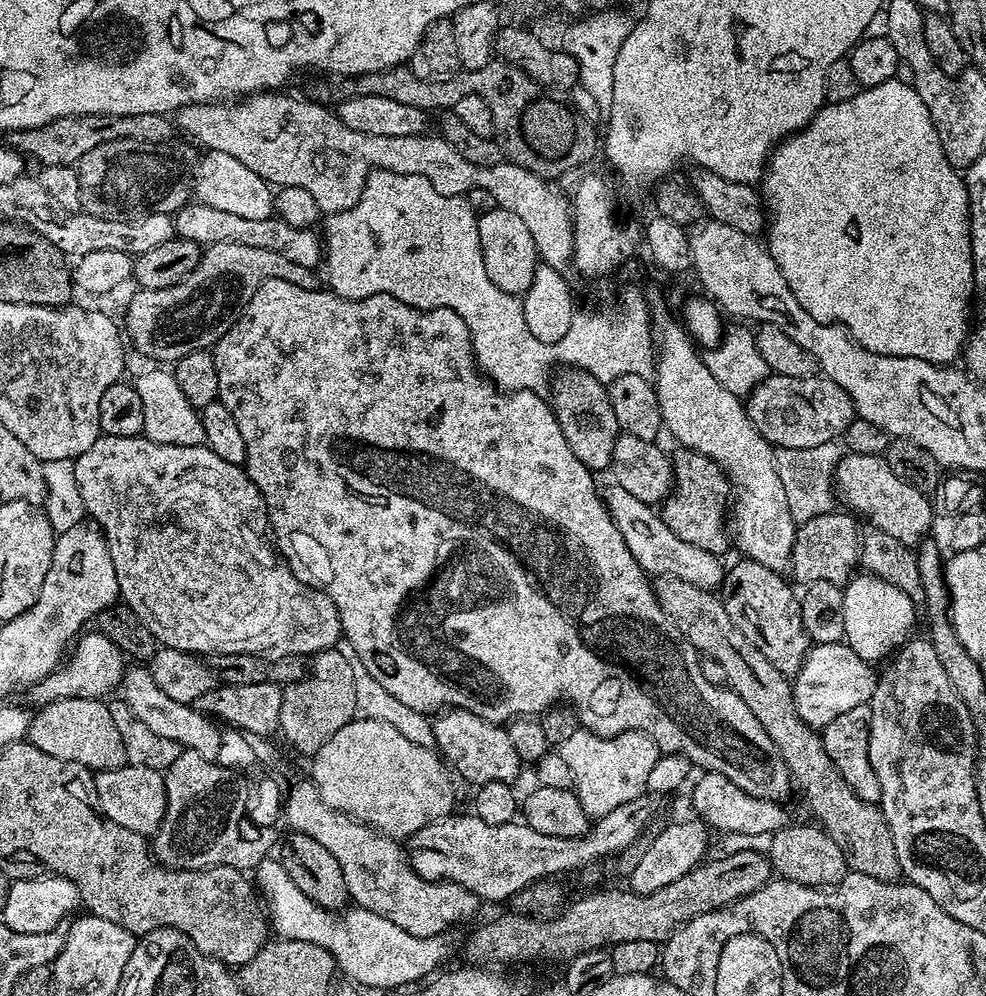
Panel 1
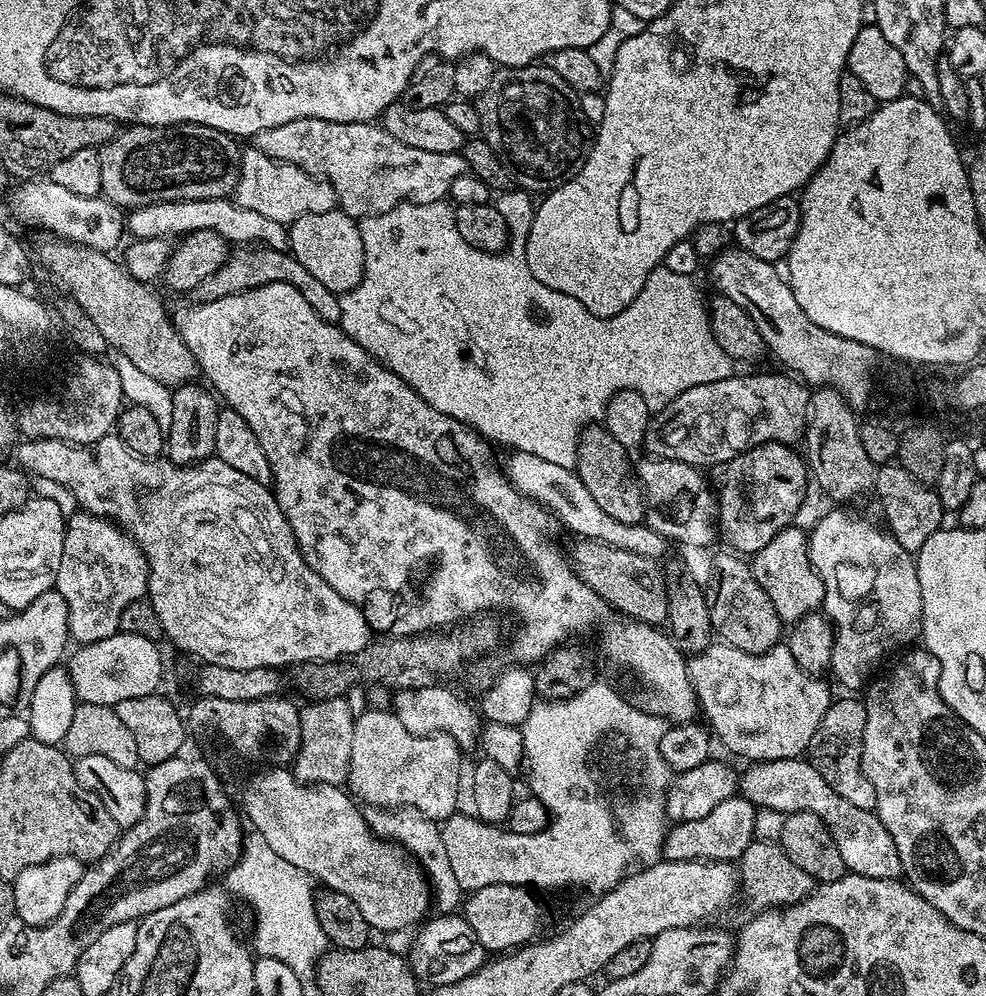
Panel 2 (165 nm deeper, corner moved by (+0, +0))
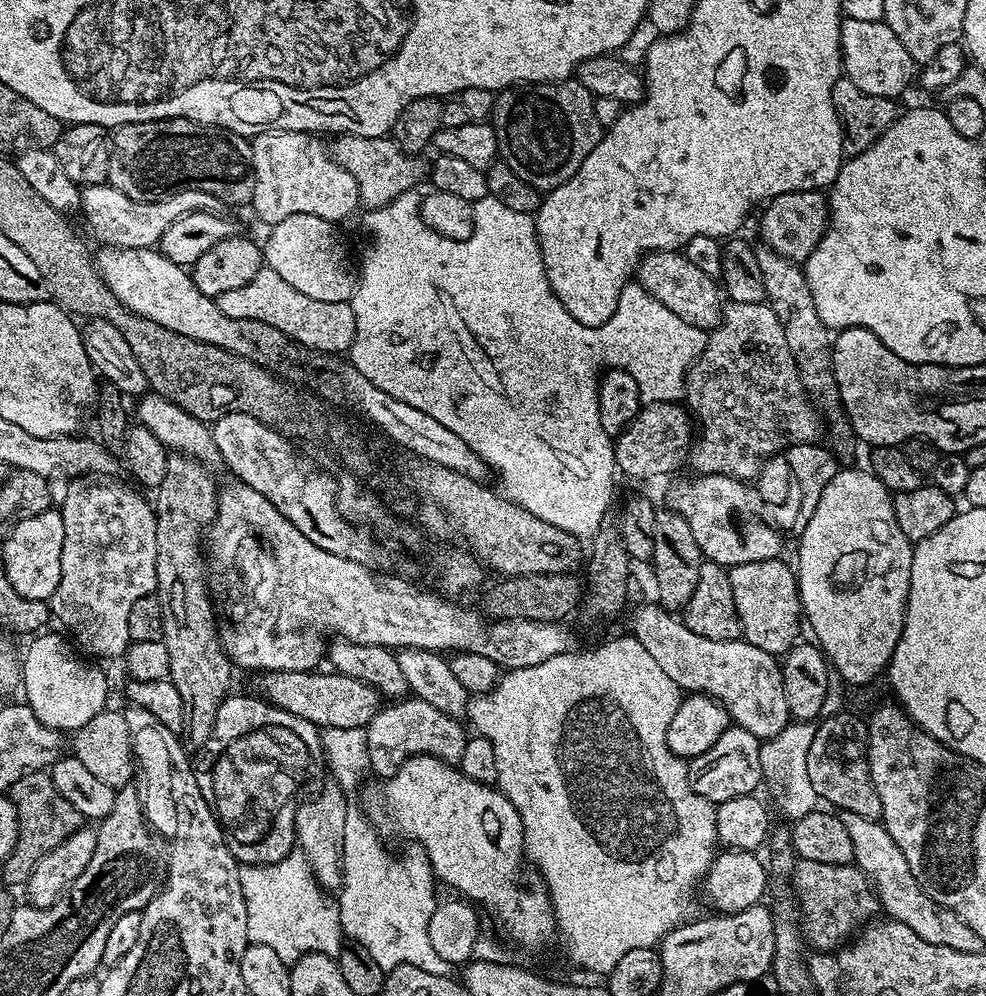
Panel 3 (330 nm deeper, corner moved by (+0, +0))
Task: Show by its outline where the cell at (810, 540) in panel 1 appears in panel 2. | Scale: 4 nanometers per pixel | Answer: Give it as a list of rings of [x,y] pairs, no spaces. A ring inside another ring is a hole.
[[[789,526],[770,538],[762,550],[751,557],[754,578],[774,602],[774,610],[785,625],[792,626],[808,612],[819,609],[824,602],[824,586],[808,556],[809,533],[803,528]]]

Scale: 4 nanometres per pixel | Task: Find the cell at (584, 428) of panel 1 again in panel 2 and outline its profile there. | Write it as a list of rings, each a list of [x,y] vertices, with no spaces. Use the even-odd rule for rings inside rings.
[[[589,426],[580,433],[574,471],[586,490],[590,490],[590,498],[594,498],[594,502],[598,502],[598,506],[602,506],[602,510],[610,514],[610,518],[623,524],[643,524],[646,520],[646,497],[644,489],[630,475],[628,456],[629,449],[624,448],[622,442],[618,442],[618,438],[614,438],[614,434],[610,434],[607,428]]]

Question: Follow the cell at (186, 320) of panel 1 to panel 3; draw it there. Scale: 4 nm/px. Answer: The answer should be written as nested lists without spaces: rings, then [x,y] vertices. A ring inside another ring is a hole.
[[[267,266],[261,267],[260,273],[250,278],[250,282],[234,290],[226,290],[226,294],[218,297],[218,300],[226,318],[266,322],[266,326],[282,330],[282,334],[286,334],[304,350],[344,354],[354,342],[354,310],[351,303],[322,302],[308,298]]]

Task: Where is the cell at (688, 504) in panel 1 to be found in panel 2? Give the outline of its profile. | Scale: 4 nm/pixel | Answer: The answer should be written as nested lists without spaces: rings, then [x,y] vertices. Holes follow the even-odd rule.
[[[759,444],[725,459],[728,461],[713,474],[712,480],[710,476],[714,504],[717,509],[720,507],[718,532],[722,540],[732,544],[728,546],[733,553],[758,553],[766,542],[770,542],[770,538],[793,523],[810,481],[805,457],[801,453],[799,456],[796,450],[786,444]]]

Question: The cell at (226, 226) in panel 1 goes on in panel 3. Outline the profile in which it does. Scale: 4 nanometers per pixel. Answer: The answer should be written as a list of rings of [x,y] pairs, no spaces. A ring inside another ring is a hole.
[[[105,182],[87,185],[81,191],[80,198],[80,212],[89,230],[101,240],[101,245],[110,248],[150,248],[159,245],[162,234],[174,222],[178,222],[178,218],[195,212],[223,213],[226,208],[221,200],[214,198],[214,194],[206,194],[206,190],[201,188],[182,188],[160,200],[142,202],[126,198],[122,190]]]

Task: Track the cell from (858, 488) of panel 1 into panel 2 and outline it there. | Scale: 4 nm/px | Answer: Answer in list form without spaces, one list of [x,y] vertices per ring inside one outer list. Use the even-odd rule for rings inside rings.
[[[899,463],[881,464],[877,467],[874,496],[880,499],[880,504],[884,507],[884,516],[888,519],[887,527],[891,534],[908,553],[920,552],[922,546],[926,546],[926,538],[940,531],[945,523],[946,513],[935,487],[914,478]]]

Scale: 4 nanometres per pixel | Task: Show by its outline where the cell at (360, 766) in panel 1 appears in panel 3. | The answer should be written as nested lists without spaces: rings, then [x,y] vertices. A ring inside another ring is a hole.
[[[401,698],[388,705],[381,707],[367,726],[369,762],[373,773],[376,771],[380,778],[395,776],[409,756],[437,756],[440,760],[459,762],[462,750],[466,750],[469,733],[464,732],[457,717],[417,698]]]

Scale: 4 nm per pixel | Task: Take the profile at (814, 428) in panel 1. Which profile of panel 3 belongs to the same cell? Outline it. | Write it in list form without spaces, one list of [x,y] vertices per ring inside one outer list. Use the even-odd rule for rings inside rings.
[[[662,402],[641,407],[640,413],[614,440],[616,467],[636,480],[652,480],[676,468],[676,452],[683,453],[694,439],[694,420],[680,402]]]

